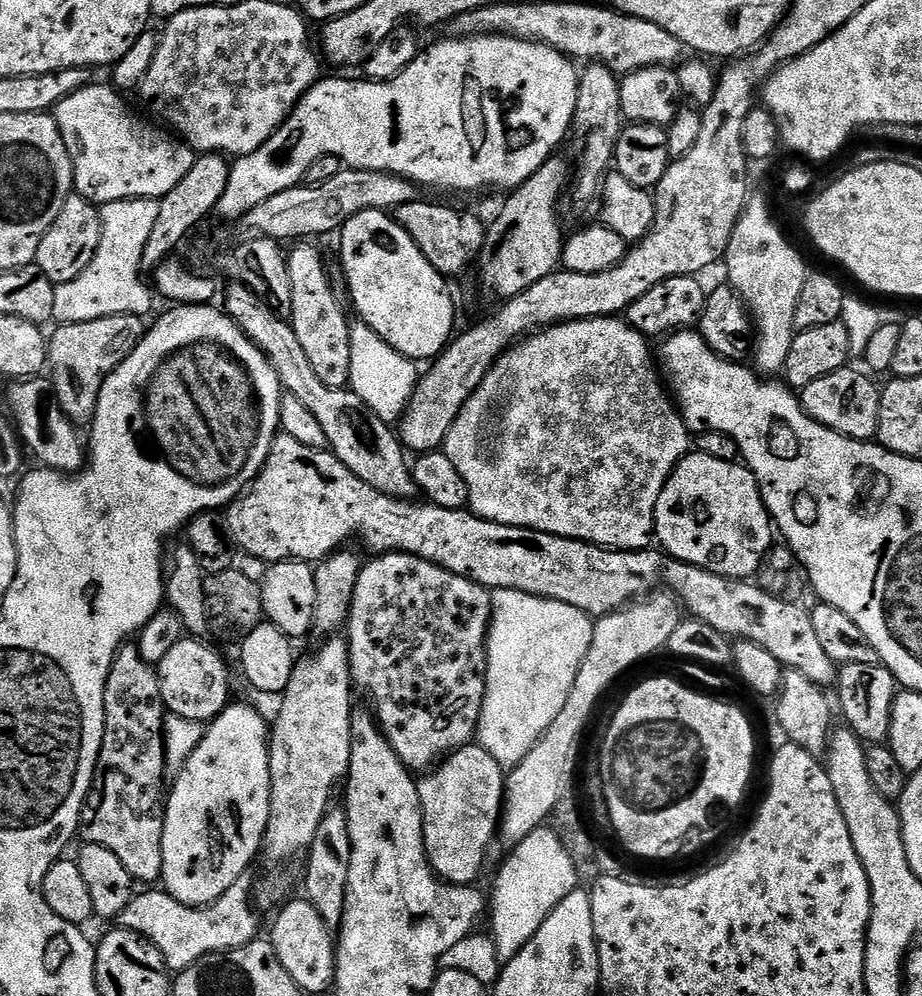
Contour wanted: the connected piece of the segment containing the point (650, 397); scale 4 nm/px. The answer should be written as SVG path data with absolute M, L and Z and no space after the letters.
M603 316L593 320L568 320L564 324L553 324L503 352L478 386L478 390L474 390L472 397L462 406L442 445L442 451L450 458L450 462L454 462L458 474L462 474L462 482L466 482L468 508L490 522L581 540L600 548L614 548L621 552L647 549L651 545L648 543L653 543L654 540L658 498L676 465L690 451L688 425L662 383L661 373L654 363L653 349L651 352L648 344L646 337L633 328L627 319Z

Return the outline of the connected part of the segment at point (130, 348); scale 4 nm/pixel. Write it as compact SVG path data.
M111 316L110 318L94 318L94 322L78 322L77 324L60 324L57 332L51 333L48 340L48 363L50 379L56 387L56 397L62 410L77 426L87 425L96 416L96 407L100 391L112 371L135 350L146 333L145 321L138 316Z

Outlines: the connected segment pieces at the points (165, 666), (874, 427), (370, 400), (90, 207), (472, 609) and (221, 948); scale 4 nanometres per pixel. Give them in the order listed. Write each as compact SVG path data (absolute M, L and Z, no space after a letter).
M185 638L172 647L158 666L164 707L169 713L182 718L211 722L228 707L232 680L228 677L228 664L200 638Z
M852 366L839 368L834 374L826 374L799 393L800 404L804 412L810 414L822 426L834 430L851 440L871 441L878 430L881 389L871 380L871 375L863 376L855 372Z
M363 322L352 324L350 334L350 388L382 418L382 422L395 425L408 409L408 403L416 393L418 383L417 361L406 358L387 344L382 337L374 334Z
M73 194L69 196L66 206L62 206L62 214L54 218L54 226L46 230L46 238L42 238L42 246L38 246L34 264L50 278L54 285L74 282L90 262L94 262L94 256L98 254L98 246L102 242L103 224L100 217L100 208L92 204L86 197Z
M386 552L371 557L372 561L365 563L360 570L358 586L352 599L352 609L348 615L346 636L350 666L352 667L352 682L357 689L364 691L364 696L369 700L371 711L374 713L380 729L390 742L394 754L409 770L416 768L431 769L441 761L458 751L467 748L478 736L478 725L482 714L482 702L486 694L486 674L488 673L488 627L492 625L492 592L483 588L478 582L470 578L462 578L458 574L450 574L442 566L434 566L434 562L426 562L426 558L411 556L405 552Z
M248 874L240 876L238 882L234 882L234 886L226 890L226 894L222 894L222 898L202 908L191 908L188 904L178 902L169 892L163 890L137 891L132 897L130 906L126 906L126 910L122 910L122 914L118 917L119 927L129 928L145 936L154 946L158 946L158 950L166 958L169 969L176 974L182 973L202 958L213 956L216 952L229 952L235 948L241 948L261 935L260 920L256 917L251 904L252 896L254 900L254 890L252 894L250 877L251 875Z

